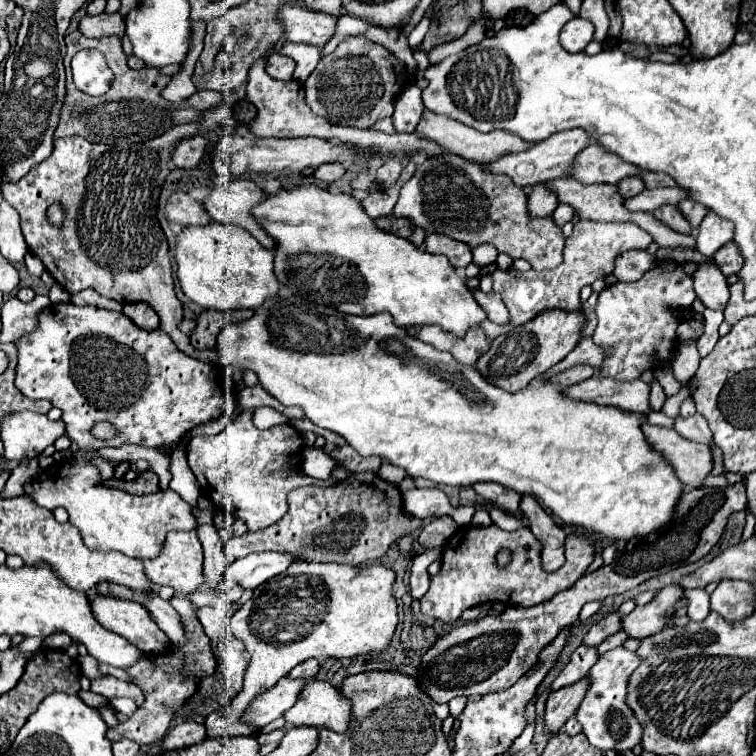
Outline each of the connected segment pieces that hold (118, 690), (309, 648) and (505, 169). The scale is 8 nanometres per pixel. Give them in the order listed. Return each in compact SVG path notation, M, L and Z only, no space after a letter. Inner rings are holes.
M101 676L101 678L91 680L89 690L95 692L95 694L101 694L105 698L115 698L115 696L133 698L137 702L137 706L141 706L141 702L143 702L143 694L135 684L119 680L119 678L113 678L113 676Z
M293 562L283 574L277 574L277 578L271 578L269 582L265 582L265 586L257 586L257 590L253 590L253 596L251 596L245 604L241 604L239 610L237 610L237 612L233 614L233 618L231 618L233 636L235 636L237 640L243 642L245 652L247 652L249 658L251 658L249 664L247 664L247 668L245 668L245 686L243 686L243 690L239 692L239 696L231 702L231 712L219 714L219 712L215 710L215 712L211 712L211 714L207 716L207 720L205 720L207 736L213 738L213 736L225 736L225 734L229 734L229 736L257 734L257 730L255 730L253 726L241 722L243 710L249 706L249 702L251 702L255 696L259 696L261 692L265 692L265 688L267 688L267 690L273 688L273 686L277 684L277 680L283 678L283 676L287 676L289 670L291 670L293 666L297 666L297 664L301 664L301 662L305 662L305 660L309 660L309 658L323 658L323 656L331 656L331 658L353 658L353 656L359 656L359 654L365 654L365 652L373 652L373 650L381 650L381 648L389 646L391 636L393 636L393 632L395 632L395 626L397 626L397 622L399 622L399 618L397 618L397 602L395 602L395 596L393 596L393 590L391 590L393 582L395 582L395 572L389 570L389 568L385 568L385 566L367 566L367 568L359 568L359 566L345 566L345 564Z
M565 130L565 134L553 134L553 138L547 138L545 142L533 144L523 152L503 154L501 158L497 158L491 164L481 164L481 168L489 174L509 176L517 186L533 186L539 182L567 176L567 172L573 164L573 158L579 154L579 150L585 148L585 144L589 144L589 140L585 138L585 134L581 134L581 130Z

